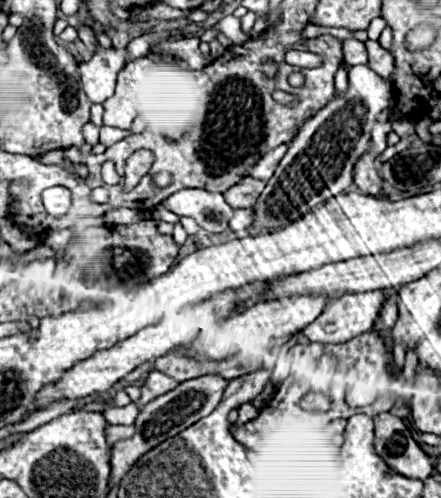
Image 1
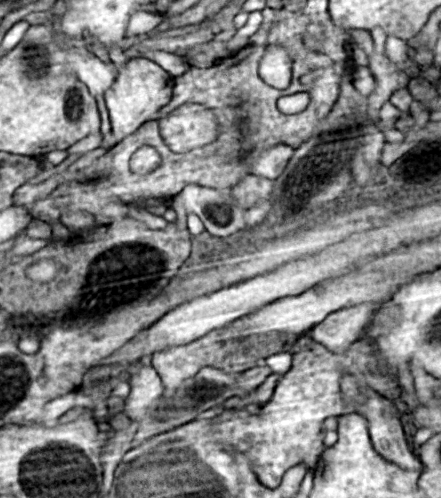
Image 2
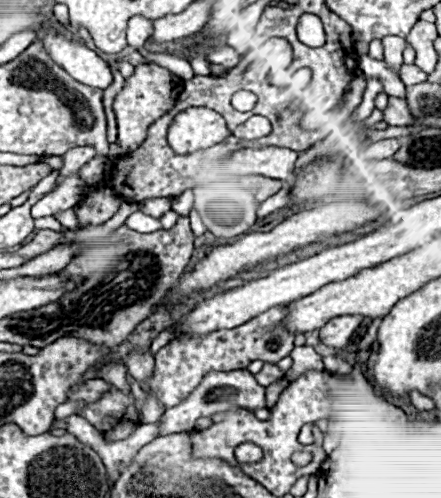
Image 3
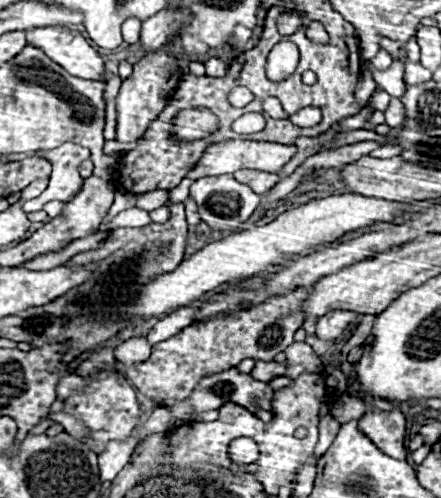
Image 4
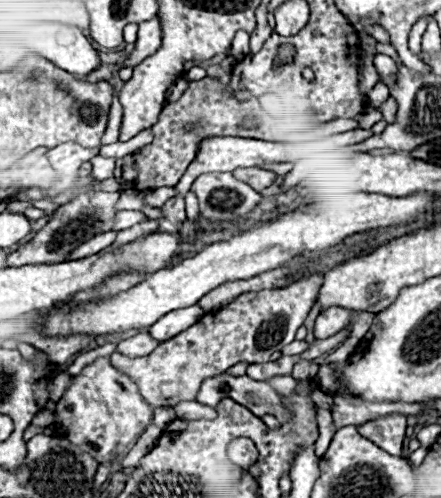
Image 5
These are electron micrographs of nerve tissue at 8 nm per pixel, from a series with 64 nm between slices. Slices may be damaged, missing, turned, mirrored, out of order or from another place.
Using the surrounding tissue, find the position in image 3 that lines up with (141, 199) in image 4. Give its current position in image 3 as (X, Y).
(145, 203)

